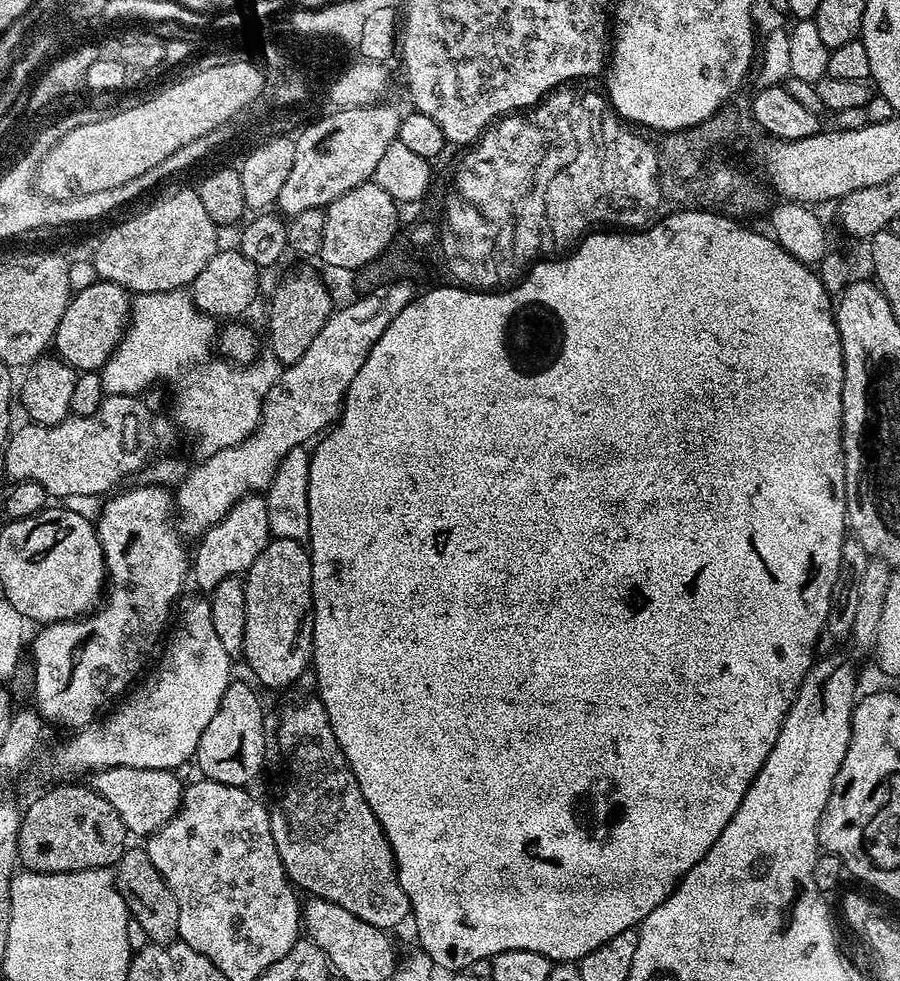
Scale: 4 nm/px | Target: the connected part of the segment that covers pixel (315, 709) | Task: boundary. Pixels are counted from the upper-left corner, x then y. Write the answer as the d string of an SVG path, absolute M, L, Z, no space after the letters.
M319 698L300 700L281 714L276 728L276 748L284 759L284 777L276 788L272 804L270 800L270 826L288 879L301 893L334 902L334 906L350 910L354 918L370 922L375 928L393 930L403 920L407 921L412 907L396 877L392 847L374 810L370 810L370 802L362 798L362 786L358 786L358 778L354 778L342 754L342 746L338 746L338 738L334 738L324 703Z

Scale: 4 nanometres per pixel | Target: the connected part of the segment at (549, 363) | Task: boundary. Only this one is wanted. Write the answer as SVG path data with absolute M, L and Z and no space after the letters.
M524 300L524 304L517 302L516 308L508 310L504 332L500 332L500 348L504 348L504 360L508 360L508 368L512 368L516 376L535 378L552 372L552 368L560 364L560 356L564 356L564 344L568 344L568 336L556 308L541 300Z

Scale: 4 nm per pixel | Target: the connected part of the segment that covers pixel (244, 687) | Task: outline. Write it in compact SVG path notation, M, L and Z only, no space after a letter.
M240 678L233 679L226 694L222 694L218 714L214 714L214 718L210 718L210 726L202 730L202 738L196 747L194 764L200 767L199 775L205 780L242 788L251 785L251 780L259 774L260 767L264 764L264 708L260 705L259 698L256 697L257 689L251 683L248 684L243 684Z

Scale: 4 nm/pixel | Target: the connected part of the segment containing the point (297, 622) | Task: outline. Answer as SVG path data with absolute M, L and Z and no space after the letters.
M269 539L266 550L254 558L254 566L250 566L243 577L244 589L246 590L246 638L244 639L244 651L242 660L248 663L248 668L252 671L251 679L255 681L261 689L264 688L288 688L292 683L299 681L304 673L309 671L312 663L312 558L303 543L299 540L277 540Z

